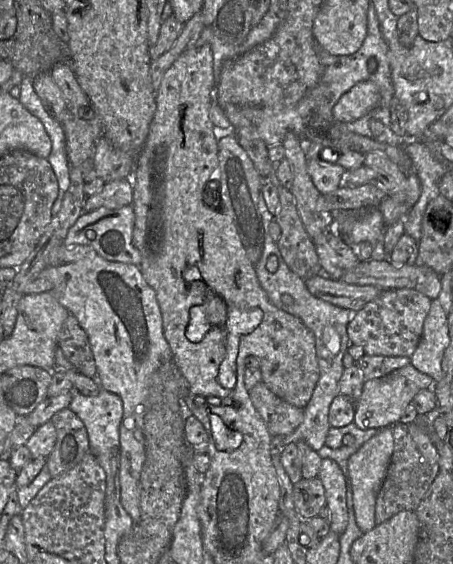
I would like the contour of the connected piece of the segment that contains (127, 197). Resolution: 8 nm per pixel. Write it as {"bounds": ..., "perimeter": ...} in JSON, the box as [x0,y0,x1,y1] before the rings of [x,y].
{"bounds":[84,177,133,213],"perimeter":[[[130,177],[110,181],[96,194],[87,197],[84,203],[84,212],[88,213],[98,208],[119,209],[132,205],[133,188]]]}

